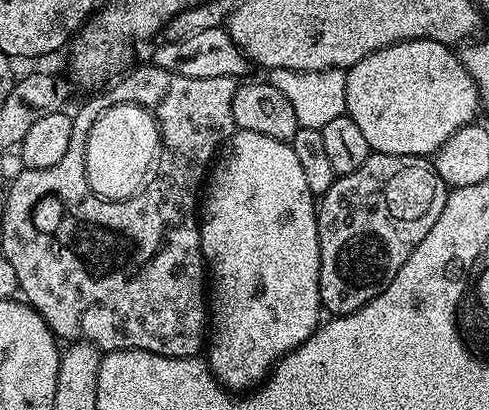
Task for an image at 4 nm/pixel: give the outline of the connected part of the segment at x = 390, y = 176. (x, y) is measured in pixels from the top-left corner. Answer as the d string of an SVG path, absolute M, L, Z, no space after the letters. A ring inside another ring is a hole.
M373 152L365 160L365 164L361 164L361 168L357 168L357 172L336 177L335 183L329 188L329 192L321 195L317 202L317 236L321 248L321 264L319 265L320 307L326 313L328 310L328 315L331 316L352 314L365 304L369 304L369 300L377 297L391 283L393 276L397 276L397 272L401 272L401 264L405 264L405 260L409 260L409 256L413 256L413 248L417 248L417 244L421 244L421 240L425 240L429 228L433 228L433 224L437 224L437 216L441 216L441 208L445 208L448 193L448 186L441 180L441 176L437 176L434 165L426 157L418 158L417 156L397 156L396 154Z

